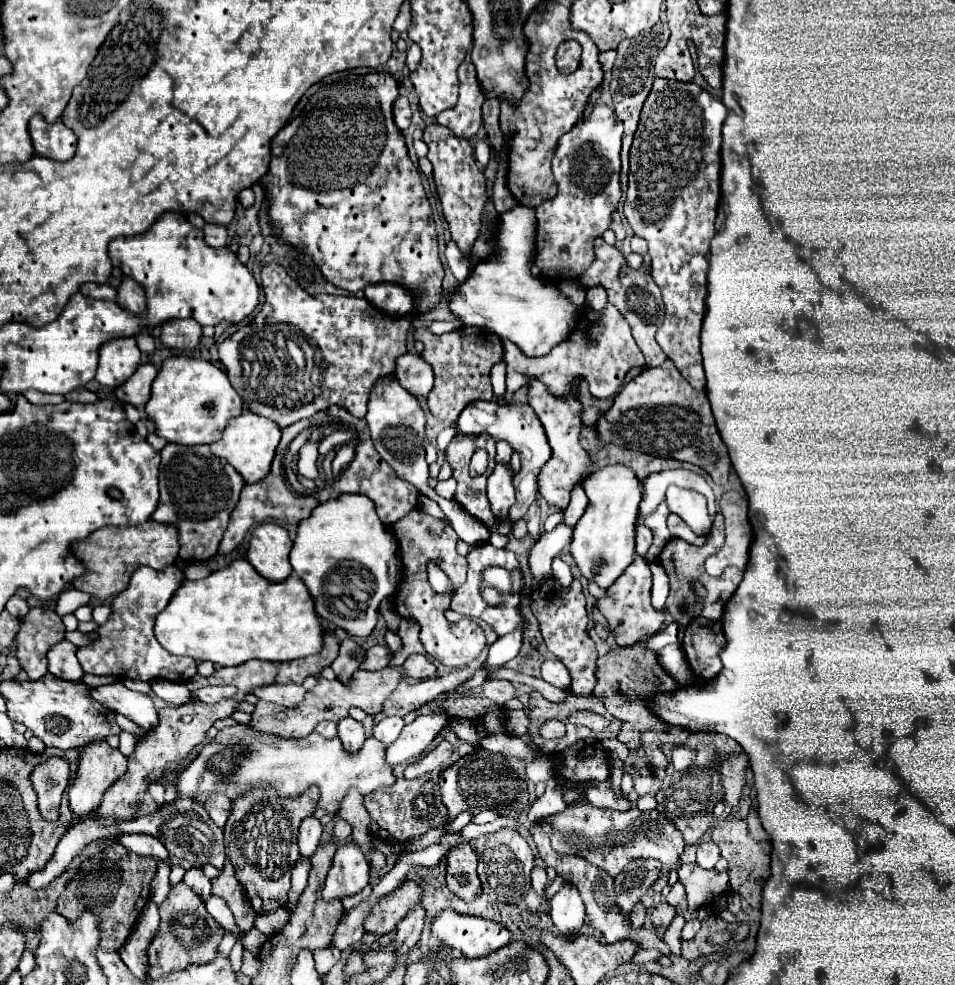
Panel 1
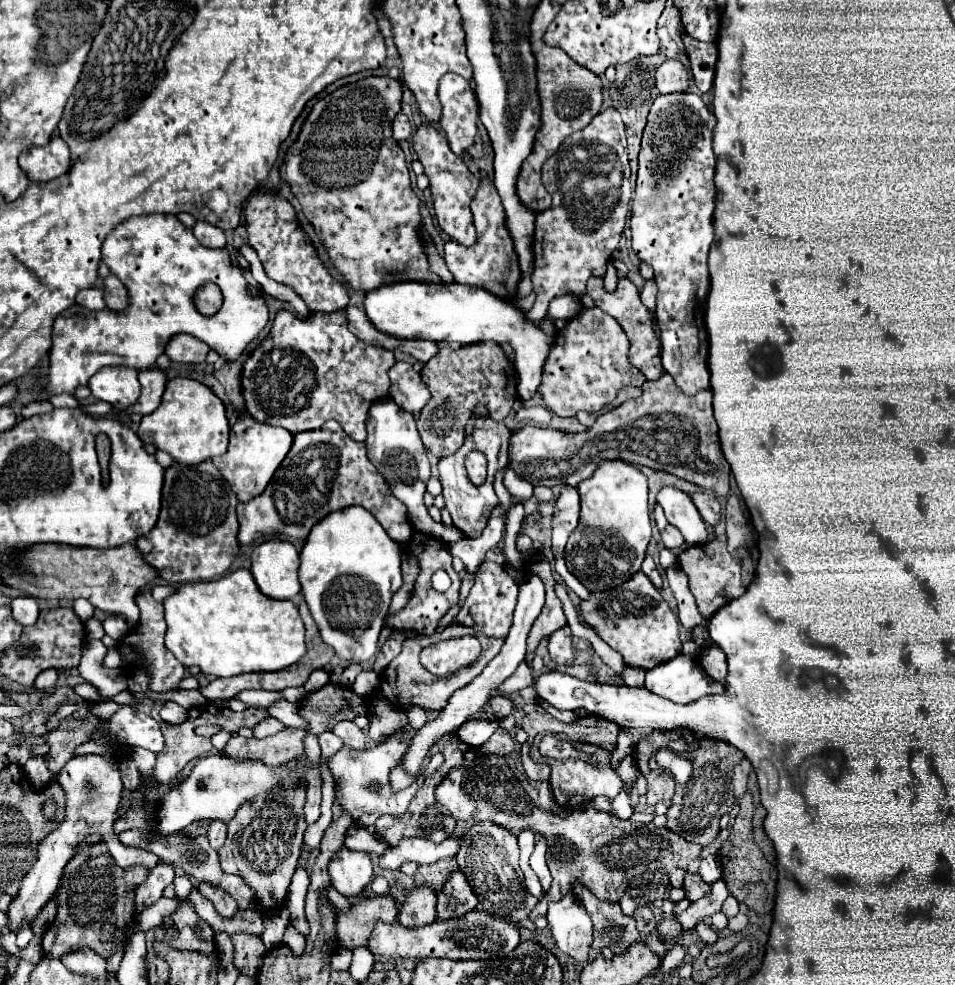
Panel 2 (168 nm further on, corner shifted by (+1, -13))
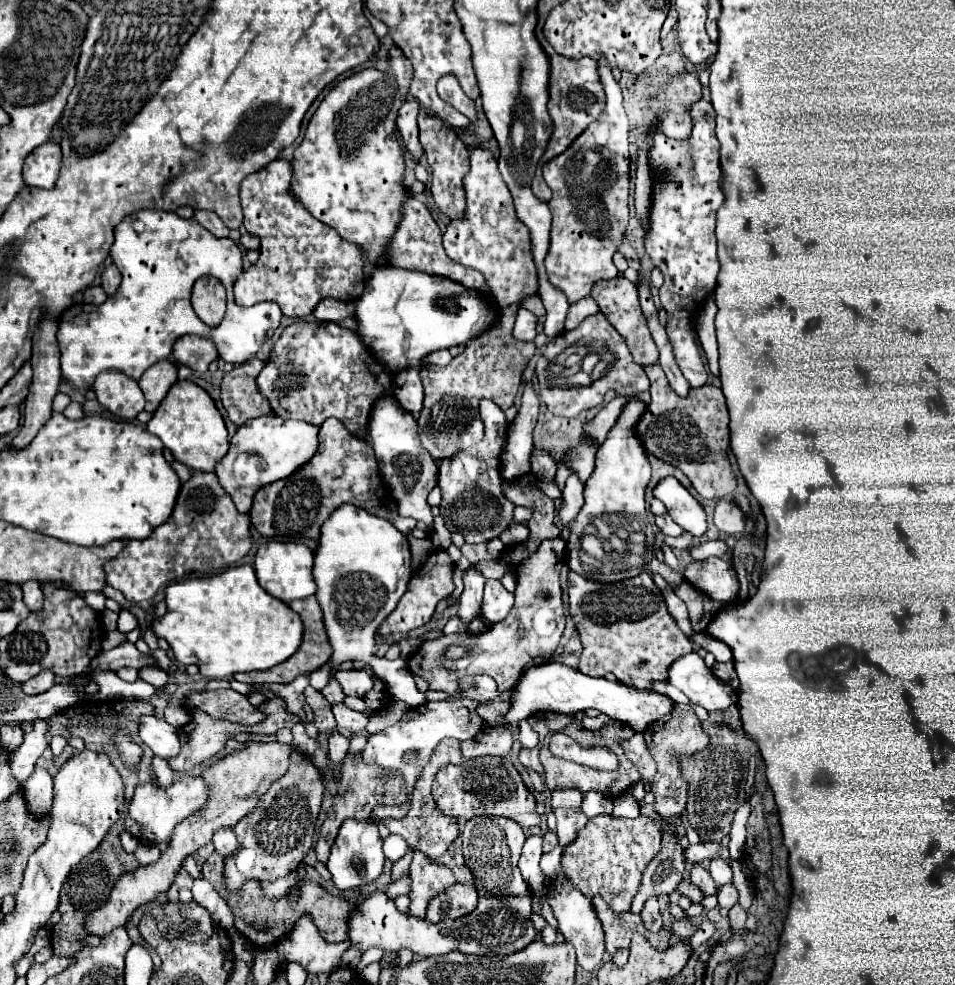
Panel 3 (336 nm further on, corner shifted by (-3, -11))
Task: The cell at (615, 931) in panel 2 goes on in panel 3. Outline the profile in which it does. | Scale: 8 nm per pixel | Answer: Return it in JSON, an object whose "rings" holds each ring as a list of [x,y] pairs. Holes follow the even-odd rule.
{"rings":[[[599,895],[593,897],[593,907],[597,911],[597,917],[603,923],[605,929],[605,947],[609,953],[615,953],[619,947],[629,947],[633,933],[645,933],[643,923],[639,921],[639,915],[627,913],[615,913]]]}

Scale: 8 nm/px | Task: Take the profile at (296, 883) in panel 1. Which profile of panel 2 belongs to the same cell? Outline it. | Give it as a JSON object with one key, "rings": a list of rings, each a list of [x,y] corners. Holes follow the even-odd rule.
{"rings":[[[287,927],[285,931],[285,945],[289,945],[289,949],[295,953],[295,955],[303,955],[303,947],[305,947],[305,939],[295,933],[295,927]]]}

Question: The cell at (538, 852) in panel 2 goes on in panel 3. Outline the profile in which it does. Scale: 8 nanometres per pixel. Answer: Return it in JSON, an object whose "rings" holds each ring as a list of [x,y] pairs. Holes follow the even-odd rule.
{"rings":[[[557,845],[553,851],[549,853],[544,853],[540,859],[540,867],[545,873],[546,877],[554,881],[562,872],[561,867],[561,854],[563,848],[560,845]]]}

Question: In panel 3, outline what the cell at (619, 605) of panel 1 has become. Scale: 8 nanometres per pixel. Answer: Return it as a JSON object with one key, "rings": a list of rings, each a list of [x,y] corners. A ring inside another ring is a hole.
{"rings":[[[569,571],[569,603],[573,621],[577,625],[583,643],[579,671],[583,671],[585,675],[603,677],[605,673],[611,671],[625,685],[633,685],[637,689],[649,689],[651,681],[667,679],[667,669],[675,659],[693,651],[691,639],[677,627],[677,621],[667,611],[659,587],[653,583],[647,571],[619,583],[597,583],[581,577],[575,571]]]}

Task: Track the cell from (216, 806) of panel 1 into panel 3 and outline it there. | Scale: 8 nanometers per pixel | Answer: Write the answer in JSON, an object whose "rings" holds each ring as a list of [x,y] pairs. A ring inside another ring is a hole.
{"rings":[[[223,827],[219,829],[215,835],[213,835],[213,845],[215,845],[215,851],[223,857],[231,855],[237,847],[237,839],[235,839],[235,833],[231,827]]]}

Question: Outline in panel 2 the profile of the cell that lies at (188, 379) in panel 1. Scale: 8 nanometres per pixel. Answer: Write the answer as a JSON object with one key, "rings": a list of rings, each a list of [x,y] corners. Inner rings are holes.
{"rings":[[[177,377],[167,383],[161,405],[141,419],[139,437],[145,443],[153,443],[159,451],[169,453],[181,465],[197,465],[211,461],[227,451],[229,423],[221,399],[203,383]]]}

